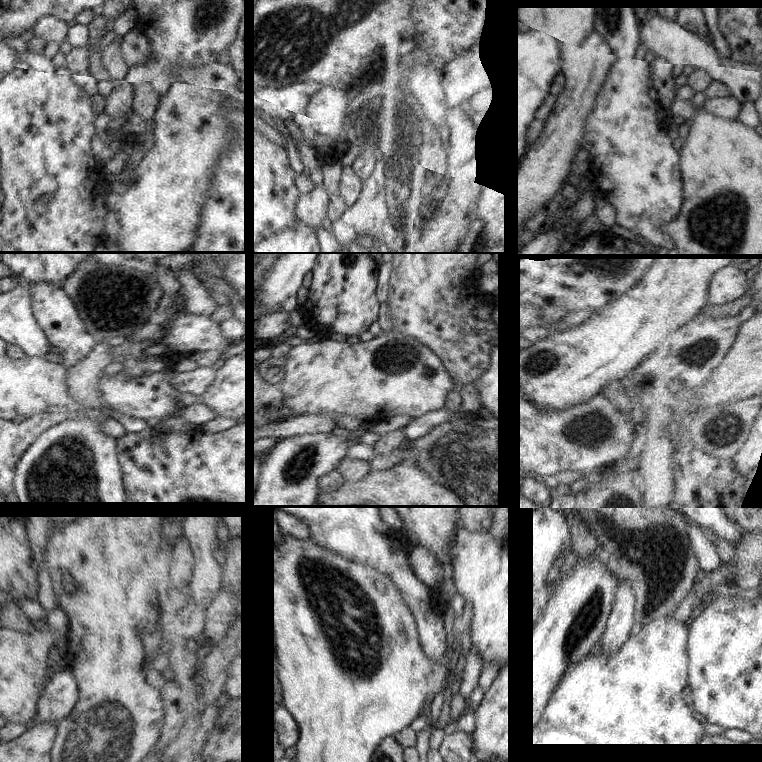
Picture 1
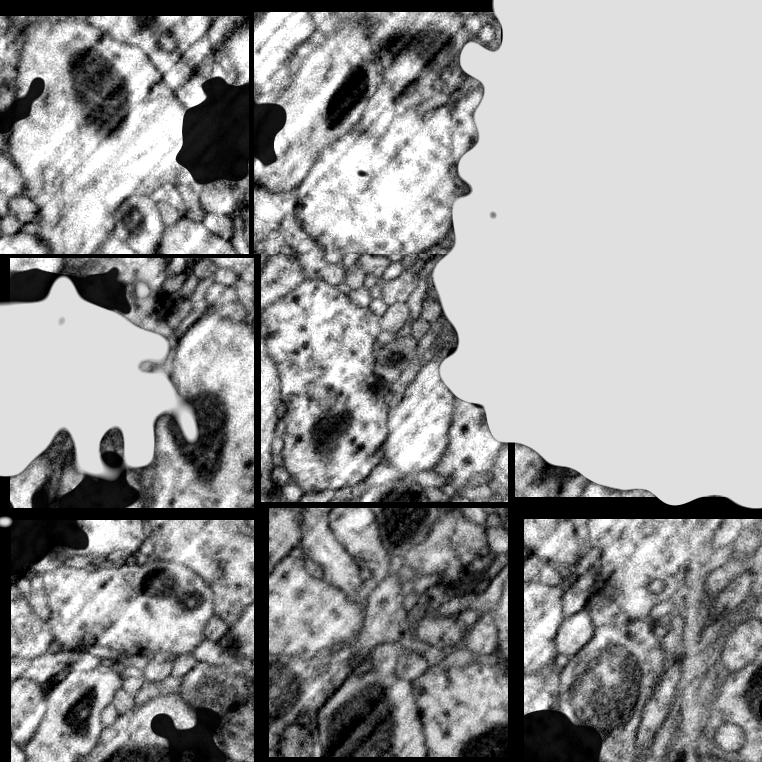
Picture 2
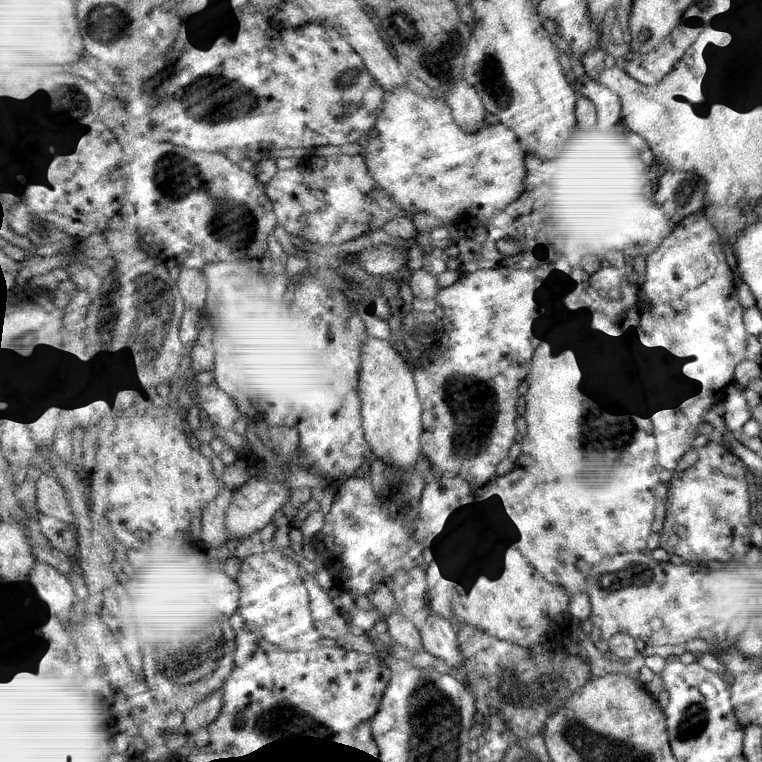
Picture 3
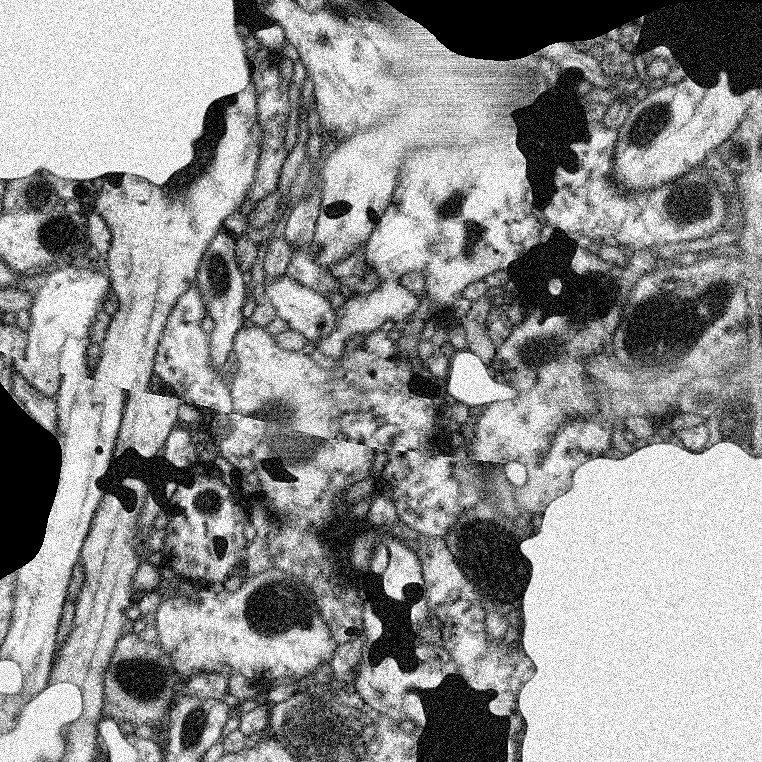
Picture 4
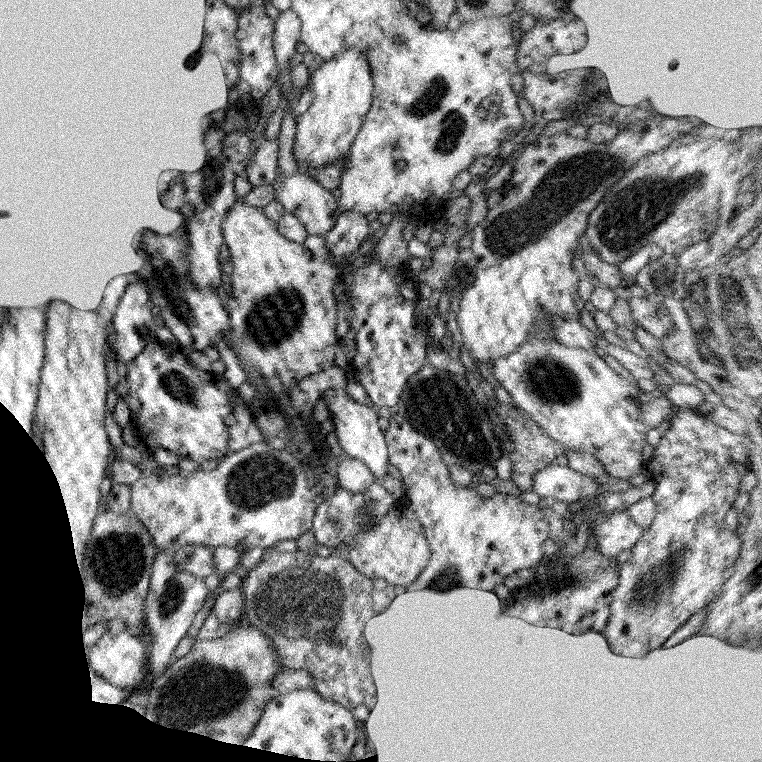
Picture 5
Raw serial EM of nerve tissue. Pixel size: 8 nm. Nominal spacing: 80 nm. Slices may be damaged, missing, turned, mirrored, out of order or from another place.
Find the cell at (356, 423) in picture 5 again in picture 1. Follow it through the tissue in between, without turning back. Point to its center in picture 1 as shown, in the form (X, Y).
(8, 314)

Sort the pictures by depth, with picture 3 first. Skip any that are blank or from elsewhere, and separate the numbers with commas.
3, 2, 1, 4, 5

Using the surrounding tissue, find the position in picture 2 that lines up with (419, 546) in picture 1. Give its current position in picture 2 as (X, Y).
(171, 26)

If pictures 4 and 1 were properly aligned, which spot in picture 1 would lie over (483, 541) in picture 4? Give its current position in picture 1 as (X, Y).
(96, 279)

